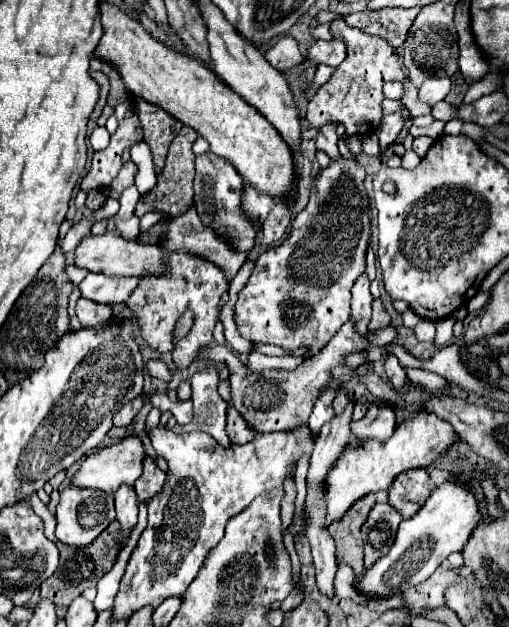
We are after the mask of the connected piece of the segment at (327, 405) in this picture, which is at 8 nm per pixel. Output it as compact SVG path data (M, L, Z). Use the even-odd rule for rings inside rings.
M327 390L327 392L323 392L319 396L317 404L313 406L313 412L309 416L309 428L313 432L319 432L323 428L323 424L327 424L327 422L331 422L335 418L335 412L333 412L333 406L331 406L333 398L335 398L335 392Z

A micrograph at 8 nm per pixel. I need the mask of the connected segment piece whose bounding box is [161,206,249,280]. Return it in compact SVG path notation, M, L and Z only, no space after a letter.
M195 206L171 220L169 228L165 228L161 246L165 250L185 250L201 254L215 264L221 264L221 268L225 268L225 276L229 276L231 280L249 256L249 252L237 252L233 244L221 238L213 228L205 226L197 216Z

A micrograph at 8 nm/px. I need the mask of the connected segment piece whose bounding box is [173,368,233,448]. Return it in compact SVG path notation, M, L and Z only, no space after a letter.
M205 368L191 378L191 388L193 388L191 402L193 402L195 416L185 426L175 424L173 432L183 434L183 432L193 432L193 430L203 430L203 432L211 434L225 448L229 448L233 444L227 434L229 402L225 402L217 394L217 384L219 384L217 368Z

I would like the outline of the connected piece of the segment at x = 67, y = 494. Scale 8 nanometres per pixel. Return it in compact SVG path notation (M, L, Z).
M65 488L61 492L61 502L57 506L57 540L69 546L83 546L91 544L111 522L115 520L115 506L113 496L97 490L77 490Z

